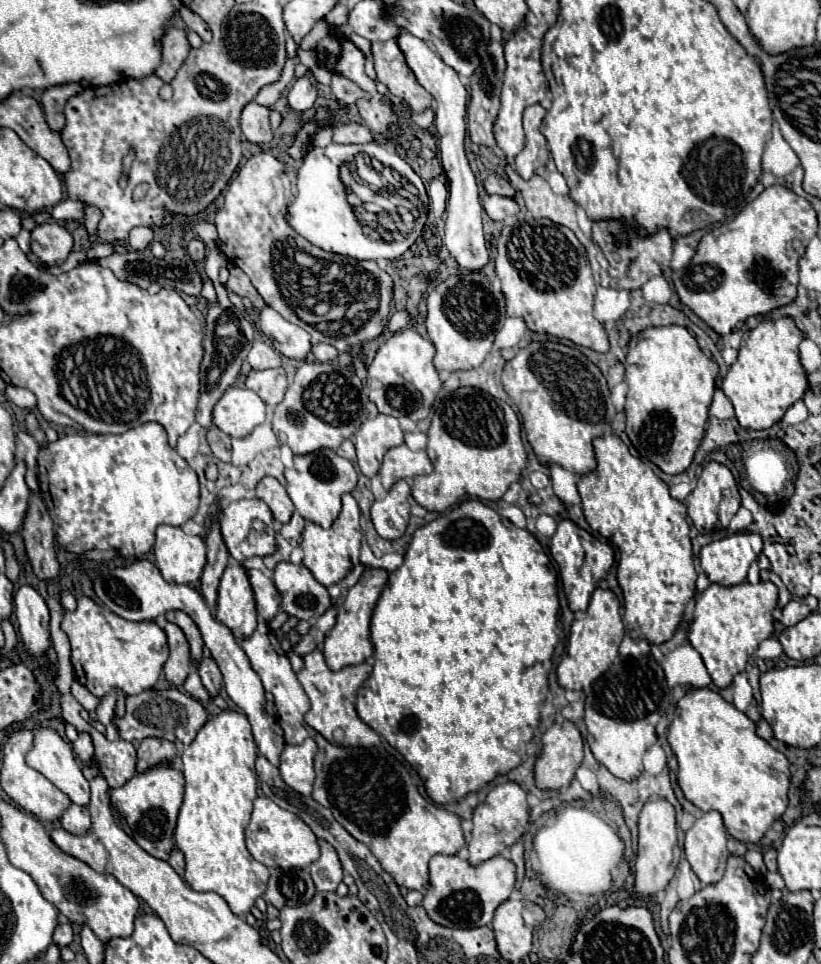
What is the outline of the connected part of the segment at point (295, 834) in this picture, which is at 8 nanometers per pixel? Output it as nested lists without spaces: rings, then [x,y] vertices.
[[[258,797],[254,801],[252,819],[246,827],[246,847],[252,853],[252,857],[264,863],[266,867],[308,867],[312,861],[316,861],[316,857],[320,857],[318,841],[312,829],[300,817],[278,807],[268,797]]]

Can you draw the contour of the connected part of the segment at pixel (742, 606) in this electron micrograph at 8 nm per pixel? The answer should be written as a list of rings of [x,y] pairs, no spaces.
[[[760,581],[758,585],[740,583],[732,587],[720,587],[712,583],[696,601],[694,619],[688,627],[688,641],[700,653],[714,685],[726,689],[734,675],[742,673],[750,655],[758,645],[774,633],[772,611],[778,601],[778,589],[772,581]]]

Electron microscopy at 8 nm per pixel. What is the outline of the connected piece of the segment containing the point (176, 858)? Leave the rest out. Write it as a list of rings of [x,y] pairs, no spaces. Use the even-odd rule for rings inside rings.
[[[174,849],[174,851],[170,853],[168,863],[172,865],[172,869],[174,869],[178,875],[184,875],[184,855],[182,855],[180,849]]]

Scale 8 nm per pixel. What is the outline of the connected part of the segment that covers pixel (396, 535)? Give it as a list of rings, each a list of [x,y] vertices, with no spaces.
[[[398,481],[384,499],[374,501],[372,505],[372,523],[382,539],[394,541],[400,539],[406,531],[410,517],[410,485],[406,481]]]

